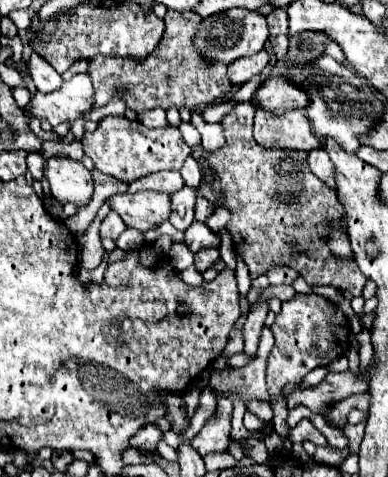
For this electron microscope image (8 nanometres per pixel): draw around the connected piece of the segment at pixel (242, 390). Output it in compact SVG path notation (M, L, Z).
M268 328L262 330L260 336L260 346L256 358L252 358L246 366L242 368L224 368L224 370L212 370L210 376L210 388L216 394L228 394L228 396L238 396L244 402L258 400L258 402L272 402L274 398L270 396L266 388L266 358L274 346L274 336Z

